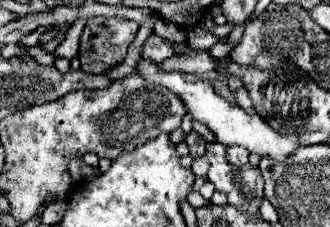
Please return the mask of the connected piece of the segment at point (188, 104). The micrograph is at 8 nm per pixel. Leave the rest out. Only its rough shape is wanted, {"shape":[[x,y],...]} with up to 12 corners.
{"shape":[[149,58],[135,72],[181,98],[187,114],[223,146],[285,160],[301,146],[255,110],[229,104],[205,80],[161,70]]}

